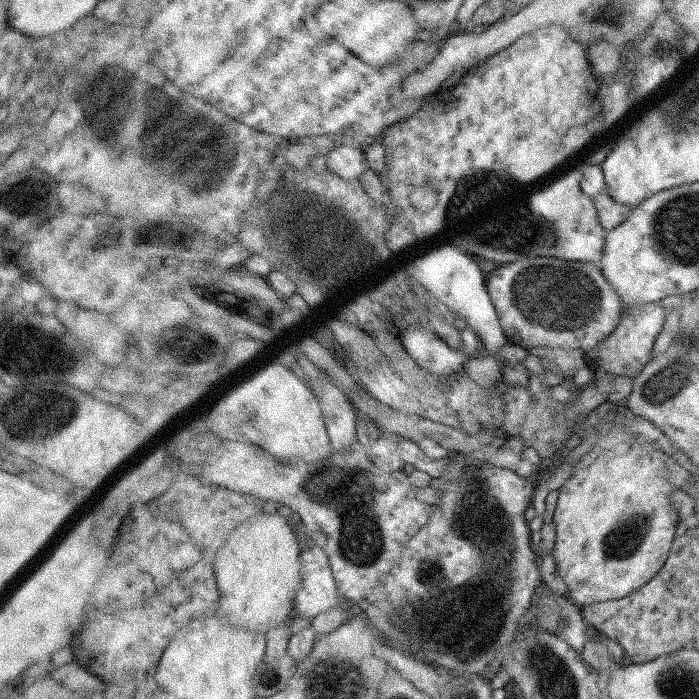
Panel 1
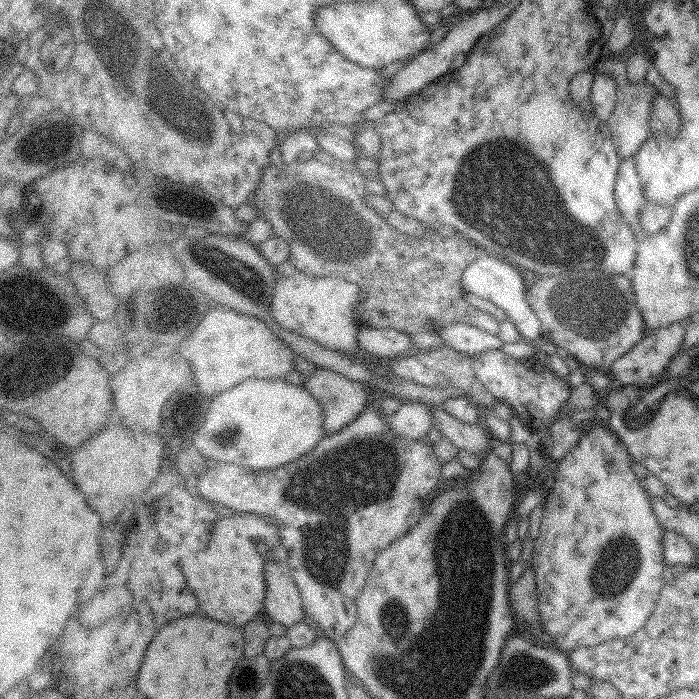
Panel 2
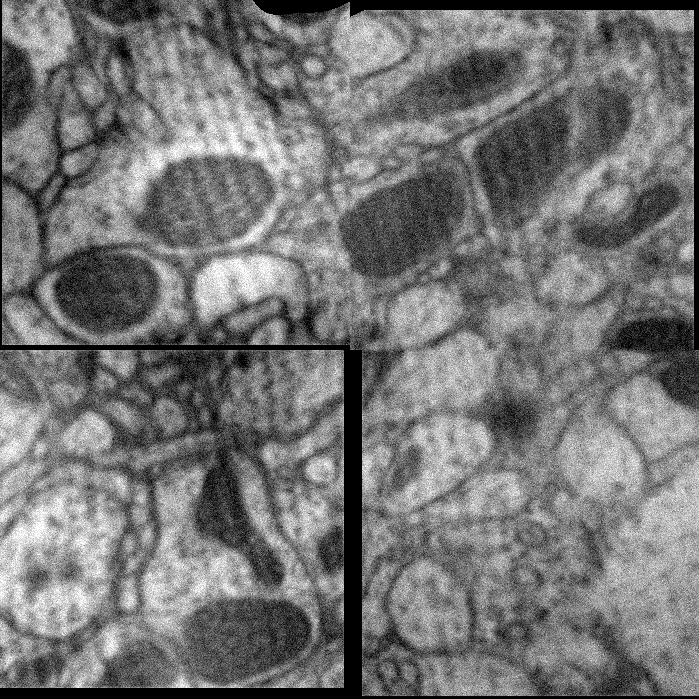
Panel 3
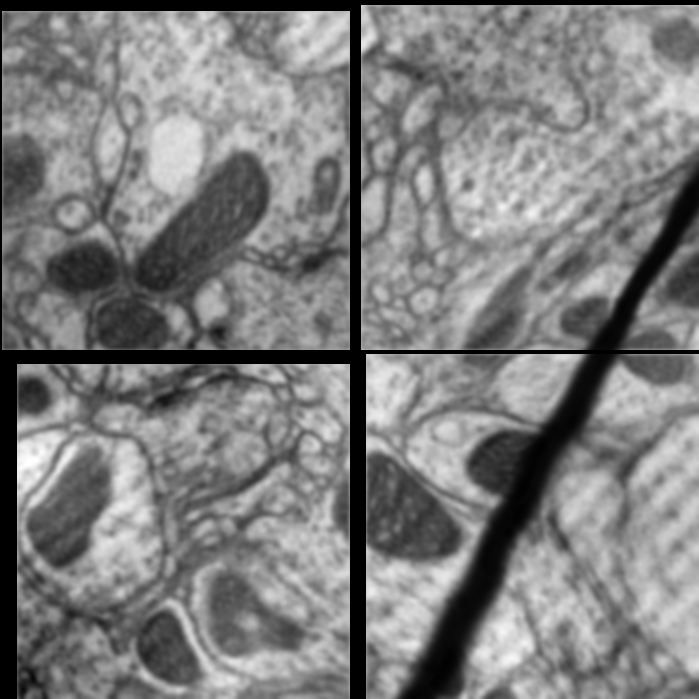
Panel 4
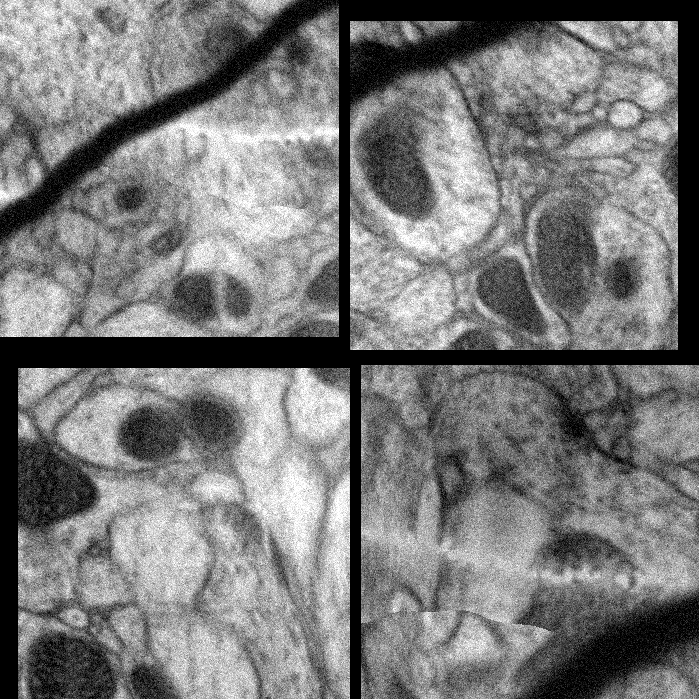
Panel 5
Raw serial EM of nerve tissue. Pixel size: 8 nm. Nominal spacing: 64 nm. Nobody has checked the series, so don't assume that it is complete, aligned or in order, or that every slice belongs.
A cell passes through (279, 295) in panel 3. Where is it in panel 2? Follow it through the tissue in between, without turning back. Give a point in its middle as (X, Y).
(492, 281)

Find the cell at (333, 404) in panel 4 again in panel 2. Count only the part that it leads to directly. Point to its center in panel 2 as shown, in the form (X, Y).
(410, 278)

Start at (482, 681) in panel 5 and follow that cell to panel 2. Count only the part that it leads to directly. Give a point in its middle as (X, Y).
(629, 193)

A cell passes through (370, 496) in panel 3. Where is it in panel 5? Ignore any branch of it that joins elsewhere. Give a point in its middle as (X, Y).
(56, 405)

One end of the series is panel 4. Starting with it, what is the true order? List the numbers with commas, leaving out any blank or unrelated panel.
4, 5, 2, 1, 3

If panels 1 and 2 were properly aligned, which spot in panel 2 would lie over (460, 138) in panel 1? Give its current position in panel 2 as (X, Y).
(465, 118)

